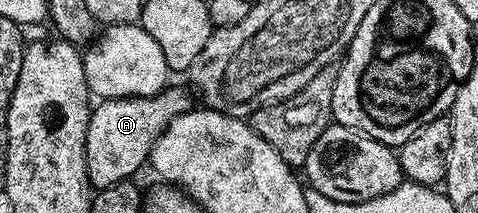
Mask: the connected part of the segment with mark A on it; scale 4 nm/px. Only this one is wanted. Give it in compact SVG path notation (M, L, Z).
M170 84L158 94L146 98L107 98L90 109L85 137L85 163L89 184L94 191L132 179L133 173L148 163L151 148L167 124L191 108L190 91L185 90Z

